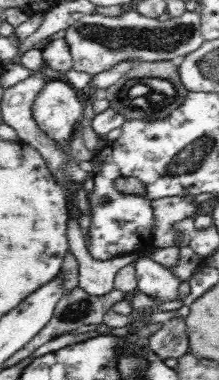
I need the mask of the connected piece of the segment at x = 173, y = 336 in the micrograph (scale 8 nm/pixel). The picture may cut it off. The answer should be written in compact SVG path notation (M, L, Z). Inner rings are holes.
M184 319L164 323L163 328L148 338L147 346L163 362L188 354L189 340Z

